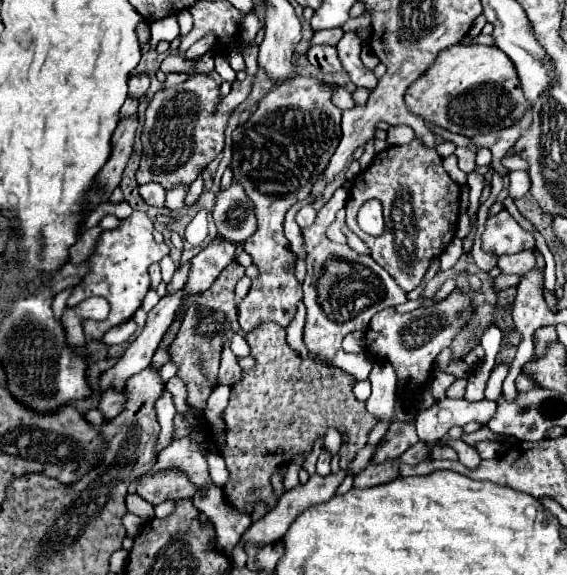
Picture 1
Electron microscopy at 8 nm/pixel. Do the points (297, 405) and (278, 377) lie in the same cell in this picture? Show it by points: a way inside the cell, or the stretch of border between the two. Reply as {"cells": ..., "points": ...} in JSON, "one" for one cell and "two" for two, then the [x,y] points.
{"cells":"one","points":[[285,408],[288,393]]}

